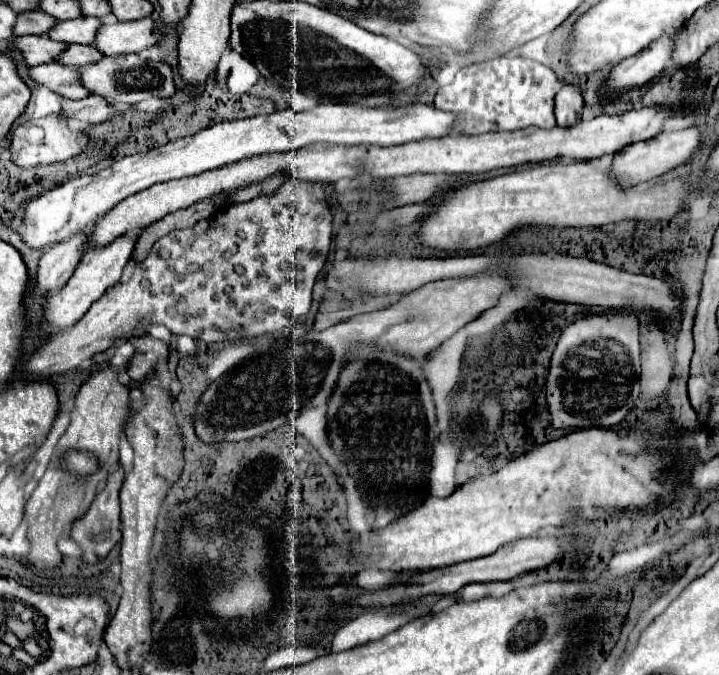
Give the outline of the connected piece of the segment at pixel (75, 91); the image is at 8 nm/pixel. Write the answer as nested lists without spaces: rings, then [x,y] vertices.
[[[48,62],[48,64],[40,64],[28,70],[28,76],[40,84],[46,86],[48,90],[64,96],[64,98],[86,98],[86,90],[82,90],[82,86],[78,86],[78,70],[72,66],[64,66],[58,62]]]

